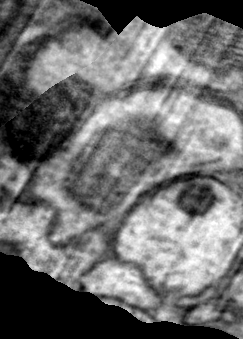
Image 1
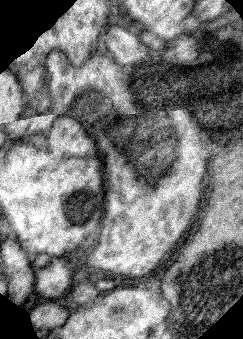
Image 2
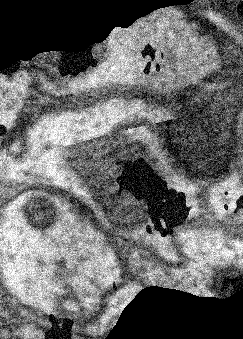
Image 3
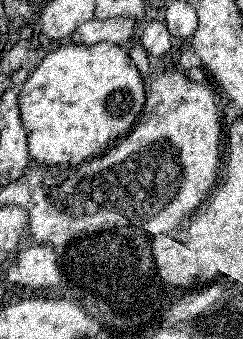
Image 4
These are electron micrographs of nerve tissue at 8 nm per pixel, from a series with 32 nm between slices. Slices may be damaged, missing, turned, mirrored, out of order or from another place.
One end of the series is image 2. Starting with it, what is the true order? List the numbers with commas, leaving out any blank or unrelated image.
2, 1, 3, 4

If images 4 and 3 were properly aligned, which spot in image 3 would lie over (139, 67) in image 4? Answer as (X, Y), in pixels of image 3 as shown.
(0, 206)

